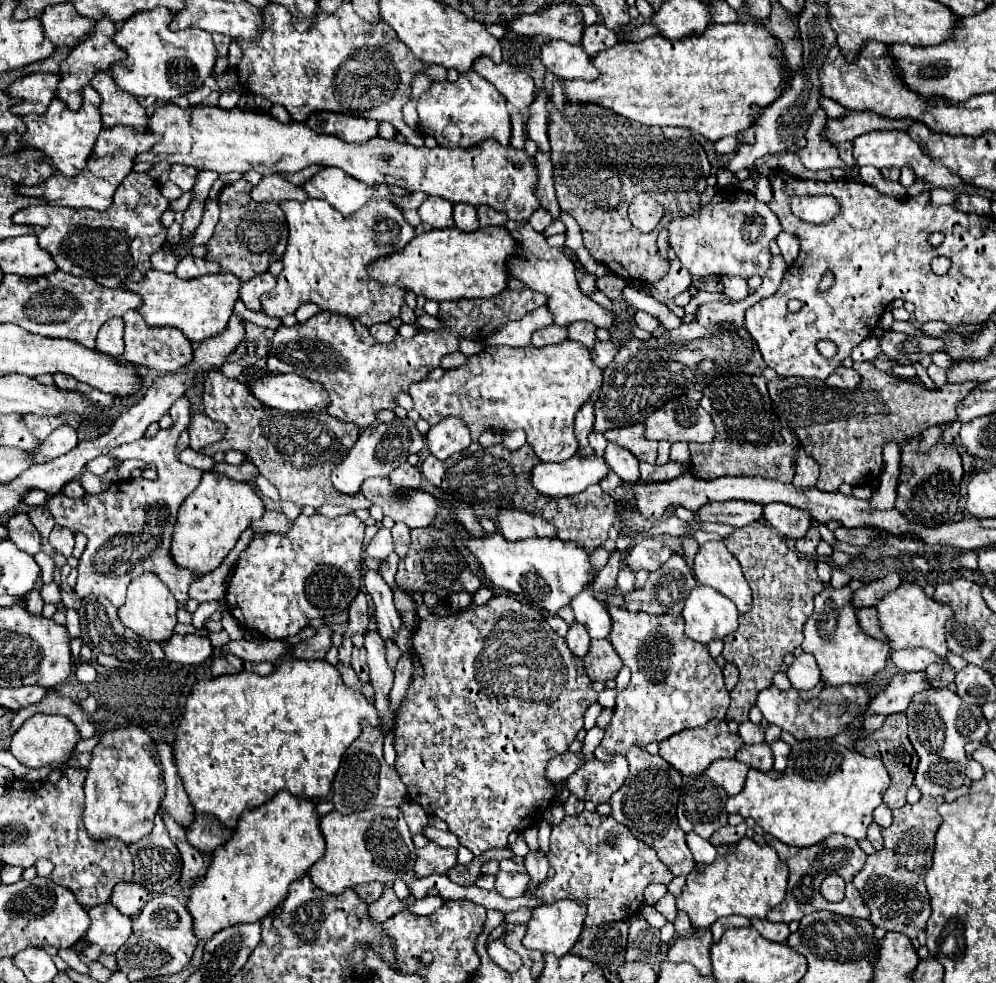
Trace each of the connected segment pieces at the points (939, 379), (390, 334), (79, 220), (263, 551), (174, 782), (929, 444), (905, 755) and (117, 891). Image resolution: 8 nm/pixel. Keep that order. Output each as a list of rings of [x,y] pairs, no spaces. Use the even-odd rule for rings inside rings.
[[[931,364],[931,366],[927,368],[927,372],[929,372],[929,378],[933,378],[933,382],[935,382],[935,386],[937,386],[937,388],[941,388],[941,386],[945,386],[945,384],[947,384],[945,370],[943,370],[943,368],[939,368],[937,364]]]
[[[373,324],[371,328],[371,336],[375,338],[375,340],[379,340],[379,342],[393,342],[393,338],[397,336],[397,330],[393,328],[393,326],[389,326],[389,324]]]
[[[131,172],[115,190],[107,210],[65,208],[65,206],[27,206],[13,214],[13,222],[41,226],[37,232],[39,246],[47,250],[61,272],[73,276],[89,276],[105,288],[121,288],[133,268],[145,272],[151,268],[149,256],[157,252],[167,230],[161,226],[161,214],[169,208],[169,200],[161,196],[159,184],[147,174]]]
[[[345,514],[345,516],[339,516],[335,520],[325,518],[325,516],[297,516],[293,520],[293,528],[289,532],[285,532],[285,534],[257,534],[249,542],[249,546],[241,552],[241,556],[237,560],[237,566],[235,566],[235,572],[231,576],[231,582],[229,582],[229,588],[227,588],[227,596],[225,596],[227,610],[233,614],[235,620],[239,620],[239,624],[247,626],[247,630],[257,630],[269,640],[281,640],[281,638],[287,638],[287,636],[295,636],[313,618],[325,618],[325,616],[333,616],[333,614],[345,612],[349,608],[349,604],[353,602],[353,598],[357,596],[359,588],[361,588],[361,578],[363,578],[363,532],[365,532],[365,524],[361,520],[357,520],[353,514]]]
[[[161,738],[155,740],[159,758],[161,758],[161,768],[163,768],[163,780],[165,780],[165,796],[161,800],[161,810],[167,812],[179,826],[187,828],[193,824],[195,810],[193,804],[189,802],[187,792],[183,790],[183,782],[177,774],[175,762],[173,762],[173,752],[171,746],[165,744]]]
[[[937,424],[937,426],[931,426],[929,430],[923,430],[923,438],[919,442],[919,454],[927,454],[933,446],[937,446],[937,442],[941,440],[941,430],[943,426]]]
[[[903,712],[901,714],[889,714],[883,728],[877,734],[855,742],[855,750],[859,754],[863,754],[863,756],[875,756],[875,758],[883,760],[883,764],[885,764],[885,768],[887,768],[887,772],[891,776],[891,786],[883,794],[883,802],[891,810],[901,808],[905,804],[907,788],[913,784],[913,774],[915,774],[915,764],[917,764],[917,762],[913,762],[915,752],[913,752],[913,746],[911,746],[909,738],[907,738],[907,718],[905,718],[905,714]]]
[[[121,882],[113,888],[111,904],[125,916],[137,916],[147,902],[147,892],[139,884]]]

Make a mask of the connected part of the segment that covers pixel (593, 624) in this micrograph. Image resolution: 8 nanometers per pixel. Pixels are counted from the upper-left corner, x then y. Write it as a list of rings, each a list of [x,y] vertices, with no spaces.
[[[589,590],[577,594],[569,606],[573,608],[575,620],[587,628],[591,638],[607,638],[609,622],[611,622],[609,612],[599,600],[593,598]]]

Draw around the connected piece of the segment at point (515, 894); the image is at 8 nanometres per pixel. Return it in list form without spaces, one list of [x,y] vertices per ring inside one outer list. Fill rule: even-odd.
[[[500,871],[497,874],[497,880],[495,880],[495,890],[503,898],[519,898],[527,892],[527,884],[529,884],[529,874],[527,872],[510,874]]]

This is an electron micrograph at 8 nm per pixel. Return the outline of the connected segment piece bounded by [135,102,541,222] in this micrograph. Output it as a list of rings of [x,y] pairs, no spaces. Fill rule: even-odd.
[[[173,102],[159,106],[149,116],[145,132],[159,134],[161,142],[139,154],[135,162],[185,164],[197,170],[215,170],[219,174],[243,174],[247,170],[255,170],[263,176],[275,172],[299,172],[311,164],[337,166],[367,186],[397,184],[411,192],[421,190],[431,196],[445,198],[453,204],[487,204],[515,222],[529,220],[529,216],[541,206],[535,196],[539,176],[533,158],[525,150],[501,146],[493,138],[471,148],[417,148],[407,142],[385,140],[379,136],[369,138],[367,142],[347,144],[339,138],[317,134],[301,122],[281,124],[271,114],[241,108],[223,110],[219,106],[205,104],[181,108]]]

